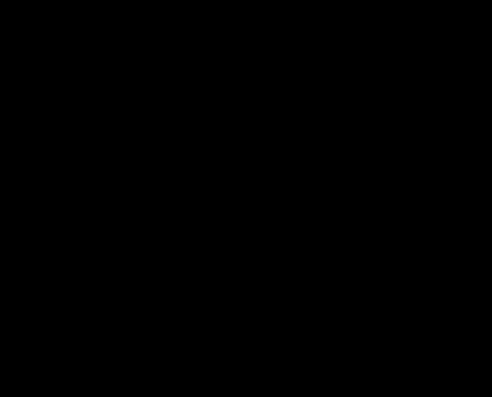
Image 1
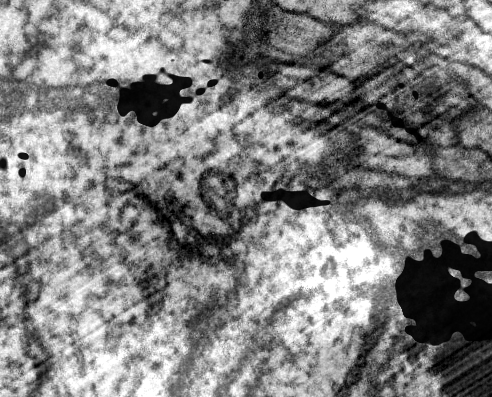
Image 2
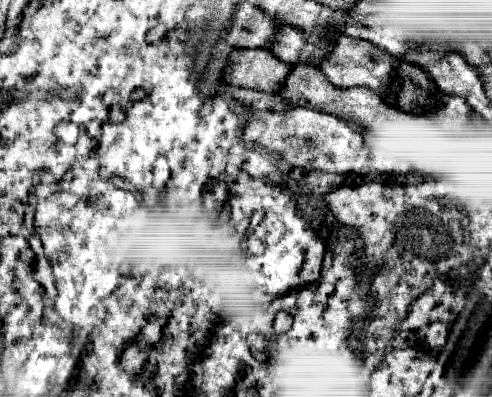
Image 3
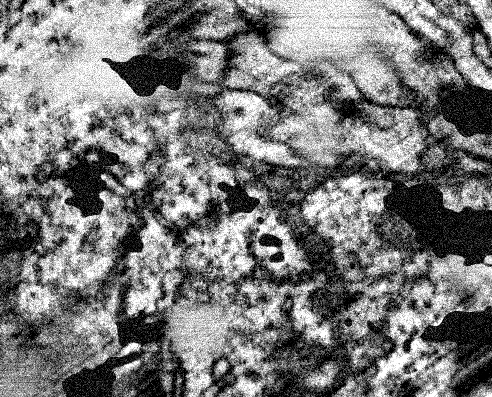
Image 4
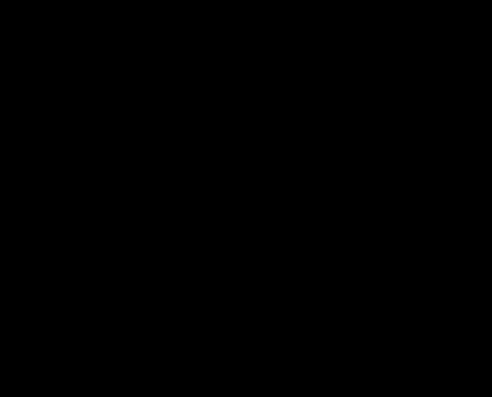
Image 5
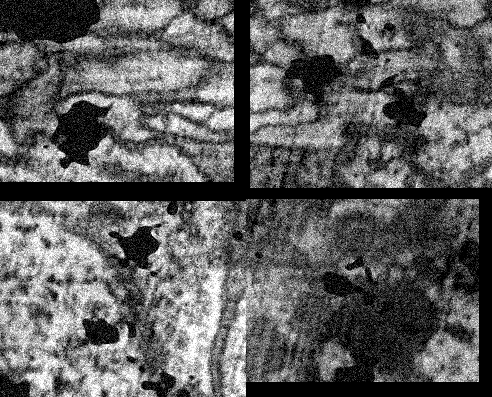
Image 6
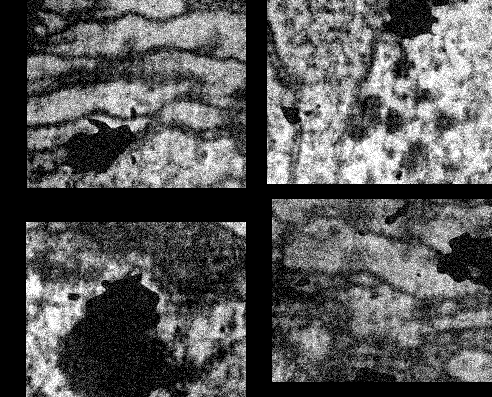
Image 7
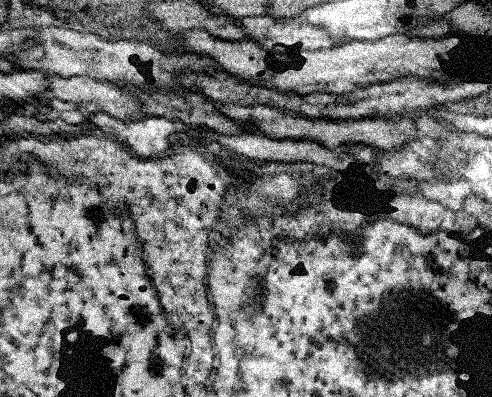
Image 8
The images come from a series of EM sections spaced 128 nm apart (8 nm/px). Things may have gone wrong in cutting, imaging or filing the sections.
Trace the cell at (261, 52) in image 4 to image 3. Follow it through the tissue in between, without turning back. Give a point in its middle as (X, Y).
(308, 88)

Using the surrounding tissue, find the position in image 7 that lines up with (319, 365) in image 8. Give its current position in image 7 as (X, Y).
(198, 388)

